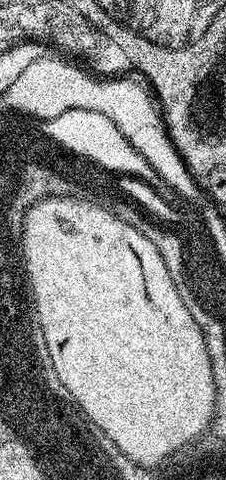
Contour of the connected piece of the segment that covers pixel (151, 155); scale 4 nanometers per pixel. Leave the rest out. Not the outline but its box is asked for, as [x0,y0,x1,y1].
[91,76,200,199]

